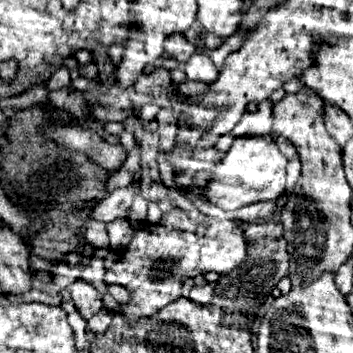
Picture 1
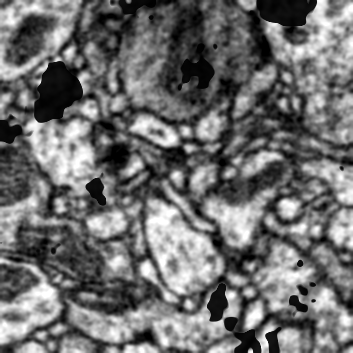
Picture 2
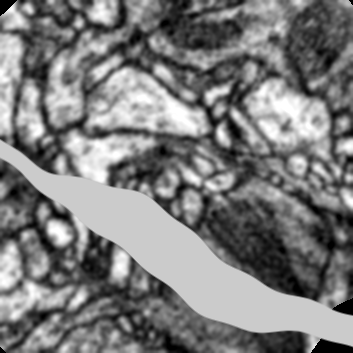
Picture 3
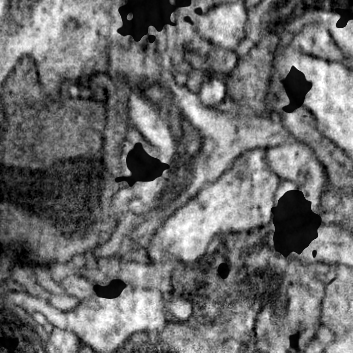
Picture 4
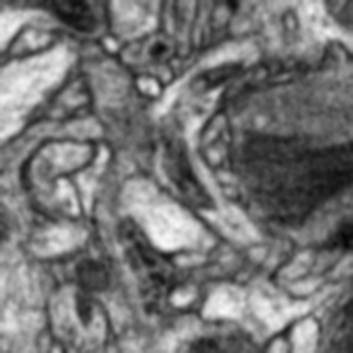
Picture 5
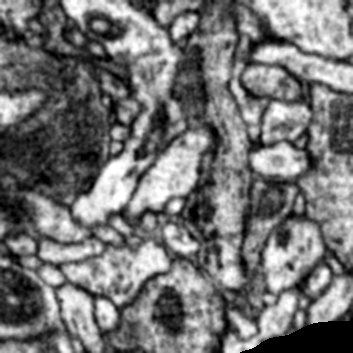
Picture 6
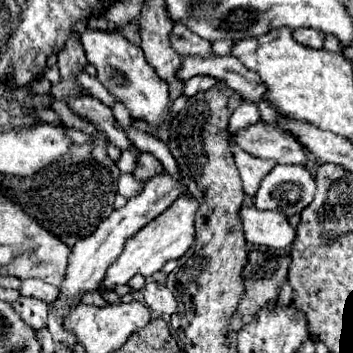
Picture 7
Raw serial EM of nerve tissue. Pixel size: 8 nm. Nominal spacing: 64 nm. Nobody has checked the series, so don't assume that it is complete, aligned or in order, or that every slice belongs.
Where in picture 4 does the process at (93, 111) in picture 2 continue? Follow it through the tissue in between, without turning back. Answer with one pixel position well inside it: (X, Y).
(78, 286)

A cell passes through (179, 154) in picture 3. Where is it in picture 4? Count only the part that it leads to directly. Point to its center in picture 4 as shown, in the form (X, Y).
(196, 145)

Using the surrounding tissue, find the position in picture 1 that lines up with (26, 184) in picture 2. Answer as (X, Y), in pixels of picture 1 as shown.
(177, 321)

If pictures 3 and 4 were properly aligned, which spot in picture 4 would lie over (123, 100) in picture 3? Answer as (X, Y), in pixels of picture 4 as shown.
(246, 193)

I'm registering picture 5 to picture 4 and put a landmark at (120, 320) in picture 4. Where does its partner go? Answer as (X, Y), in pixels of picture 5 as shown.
(245, 308)

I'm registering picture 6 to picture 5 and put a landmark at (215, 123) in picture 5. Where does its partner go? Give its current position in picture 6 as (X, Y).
(115, 83)

